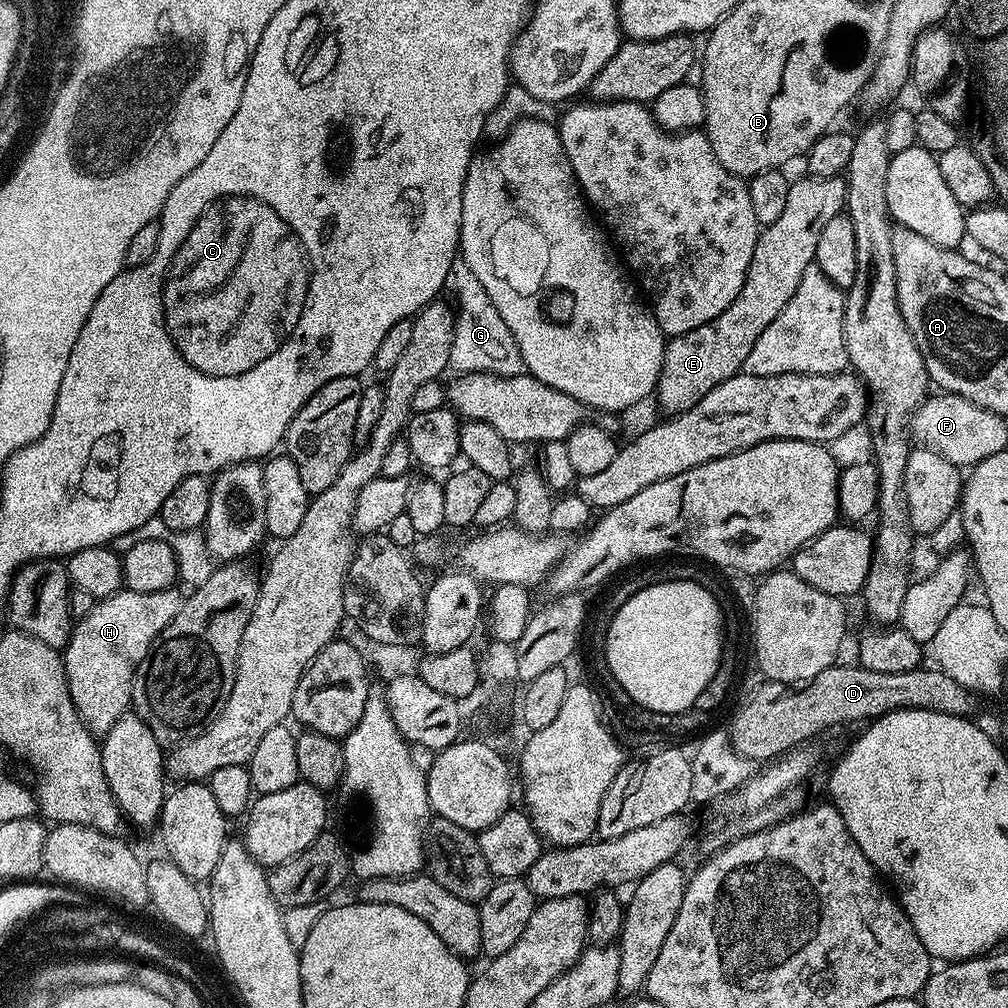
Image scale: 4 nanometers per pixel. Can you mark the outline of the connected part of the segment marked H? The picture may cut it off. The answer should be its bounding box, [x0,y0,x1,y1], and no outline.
[62,587,182,738]

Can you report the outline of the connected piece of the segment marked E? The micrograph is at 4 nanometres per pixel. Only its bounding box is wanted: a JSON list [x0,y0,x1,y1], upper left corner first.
[654,178,846,417]

